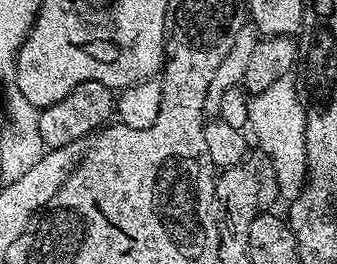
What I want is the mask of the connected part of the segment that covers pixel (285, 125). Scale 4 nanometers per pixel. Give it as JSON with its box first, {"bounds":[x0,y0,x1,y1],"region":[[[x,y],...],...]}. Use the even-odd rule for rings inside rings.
{"bounds":[249,72,305,201],"region":[[[289,72],[279,77],[277,81],[263,89],[259,94],[252,96],[249,100],[249,127],[257,138],[260,152],[269,157],[273,166],[273,173],[277,177],[277,190],[280,198],[292,201],[305,186],[305,105],[299,94],[298,78]]]}

